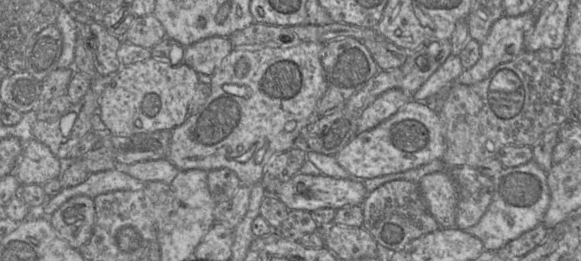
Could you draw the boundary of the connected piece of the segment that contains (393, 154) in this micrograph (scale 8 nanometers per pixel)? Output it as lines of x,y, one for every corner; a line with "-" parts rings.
411,100
375,128
358,133
335,158
350,174
365,180
404,172
441,160
444,151
444,125
439,114
427,103

